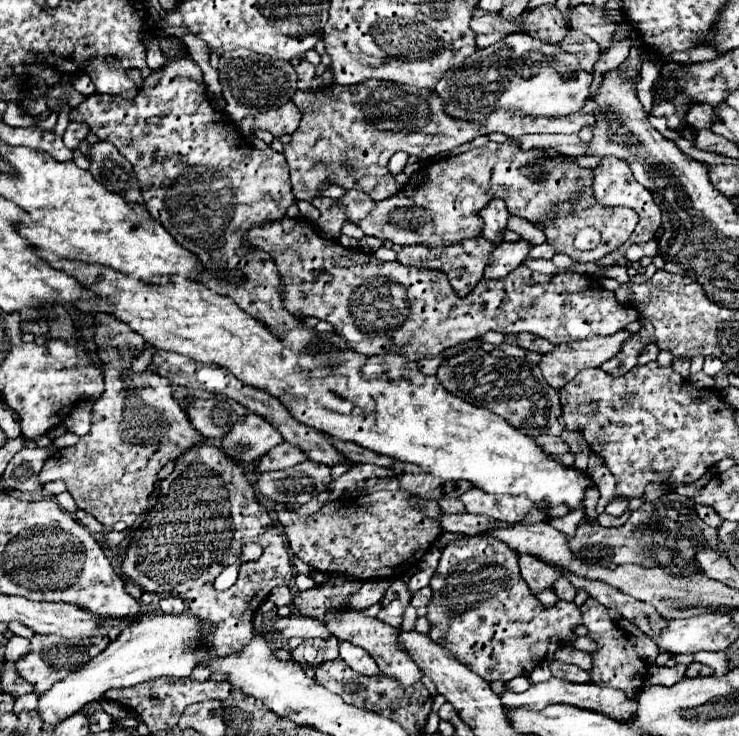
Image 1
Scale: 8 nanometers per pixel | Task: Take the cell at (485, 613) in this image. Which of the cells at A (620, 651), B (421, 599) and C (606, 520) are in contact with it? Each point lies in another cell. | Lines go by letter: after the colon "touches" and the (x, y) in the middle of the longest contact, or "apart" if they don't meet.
A: touches (581, 615)
B: touches (432, 595)
C: apart

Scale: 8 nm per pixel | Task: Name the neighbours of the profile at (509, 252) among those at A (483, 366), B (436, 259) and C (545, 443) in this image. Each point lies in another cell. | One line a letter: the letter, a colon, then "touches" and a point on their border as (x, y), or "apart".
A: apart
B: touches (488, 261)
C: apart

